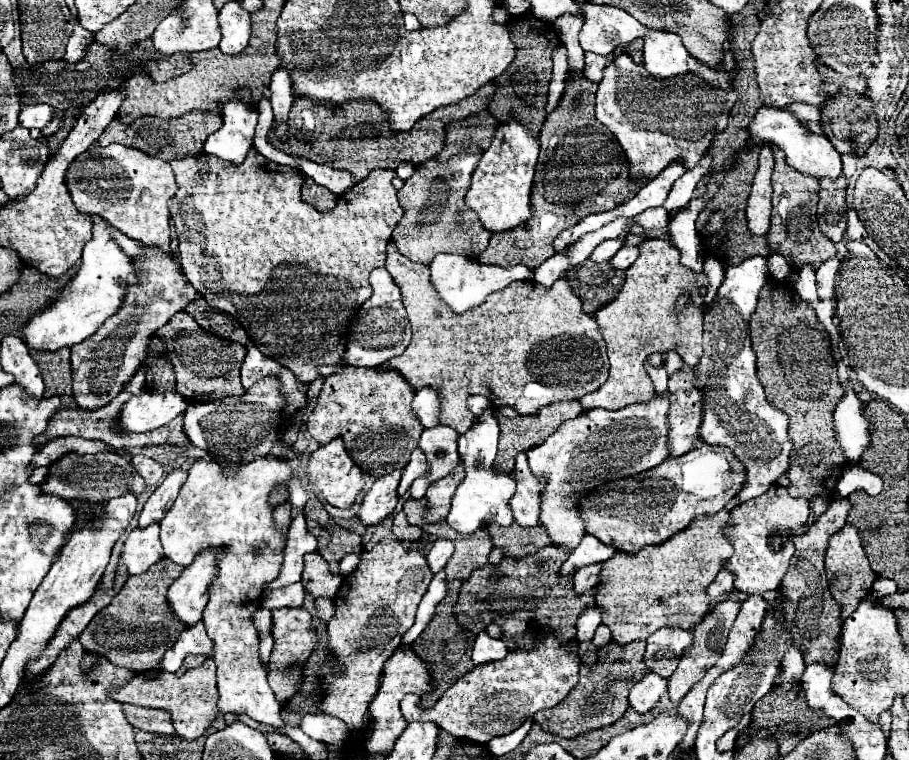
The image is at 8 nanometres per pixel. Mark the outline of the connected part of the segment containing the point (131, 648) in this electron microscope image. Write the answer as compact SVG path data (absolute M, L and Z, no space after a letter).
M162 558L144 574L130 576L120 592L112 598L112 602L92 618L92 622L86 626L78 640L88 652L98 652L106 656L114 666L130 668L134 672L160 668L162 656L174 646L174 640L178 640L180 632L186 628L186 624L182 624L178 616L170 612L166 600L168 588L182 574L182 570L184 566Z

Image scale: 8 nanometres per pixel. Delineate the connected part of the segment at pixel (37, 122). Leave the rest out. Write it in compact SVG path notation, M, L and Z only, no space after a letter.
M26 104L26 106L22 106L22 110L18 114L18 118L20 118L18 124L24 128L42 130L50 122L54 112L56 110L50 104Z

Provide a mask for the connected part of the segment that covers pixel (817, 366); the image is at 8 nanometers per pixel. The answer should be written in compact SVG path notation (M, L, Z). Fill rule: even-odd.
M770 278L760 292L754 316L750 316L750 336L752 336L752 348L758 360L758 380L764 386L766 400L774 408L786 412L790 418L788 432L790 432L792 452L790 452L790 472L786 472L790 480L788 494L794 498L812 498L814 494L822 494L830 498L834 494L834 488L842 474L846 458L840 454L840 448L834 440L834 430L832 430L832 412L838 398L844 394L844 390L838 384L836 362L832 358L828 332L818 322L814 310L800 300L792 284Z

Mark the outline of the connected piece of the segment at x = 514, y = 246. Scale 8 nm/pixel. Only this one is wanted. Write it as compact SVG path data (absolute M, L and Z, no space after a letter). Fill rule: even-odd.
M538 200L538 204L532 202L532 218L526 224L520 224L512 232L494 234L490 238L488 248L478 256L478 262L482 264L496 264L502 268L512 268L516 264L524 264L528 268L538 266L544 262L552 252L552 240L554 240L554 224L558 224L558 216L550 216L550 208L558 208L554 200Z

